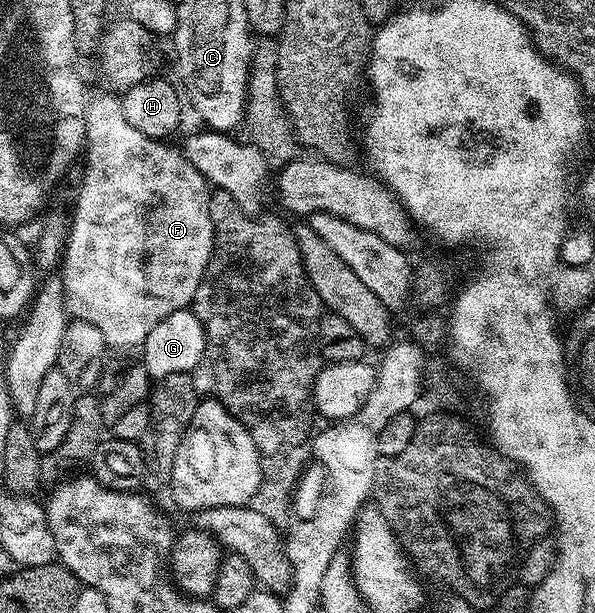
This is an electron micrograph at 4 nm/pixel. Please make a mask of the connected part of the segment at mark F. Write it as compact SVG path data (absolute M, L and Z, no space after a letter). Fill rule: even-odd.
M106 92L99 93L96 97L94 94L87 102L87 114L85 115L87 171L84 173L83 183L79 187L79 198L75 201L75 214L69 217L69 232L63 251L61 276L68 314L74 320L93 323L93 327L101 327L101 335L105 335L105 343L115 350L127 349L130 345L142 346L149 331L153 331L153 327L157 327L157 323L161 323L161 319L173 315L173 311L188 308L194 302L195 292L205 275L207 264L211 258L214 235L212 220L209 217L209 199L212 190L209 188L207 180L201 175L201 171L197 171L197 167L193 167L193 163L189 163L182 148L175 146L174 149L166 140L141 135L141 131L137 131L137 127L132 127L129 119L125 119L122 100L114 92Z

